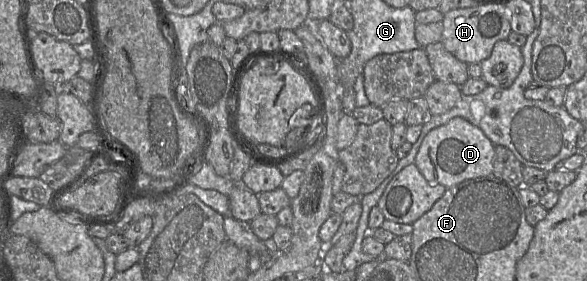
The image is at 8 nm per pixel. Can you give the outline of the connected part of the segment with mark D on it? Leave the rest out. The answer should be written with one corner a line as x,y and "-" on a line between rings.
462,117
432,129
423,138
414,164
427,181
446,188
493,173
495,145
483,131

